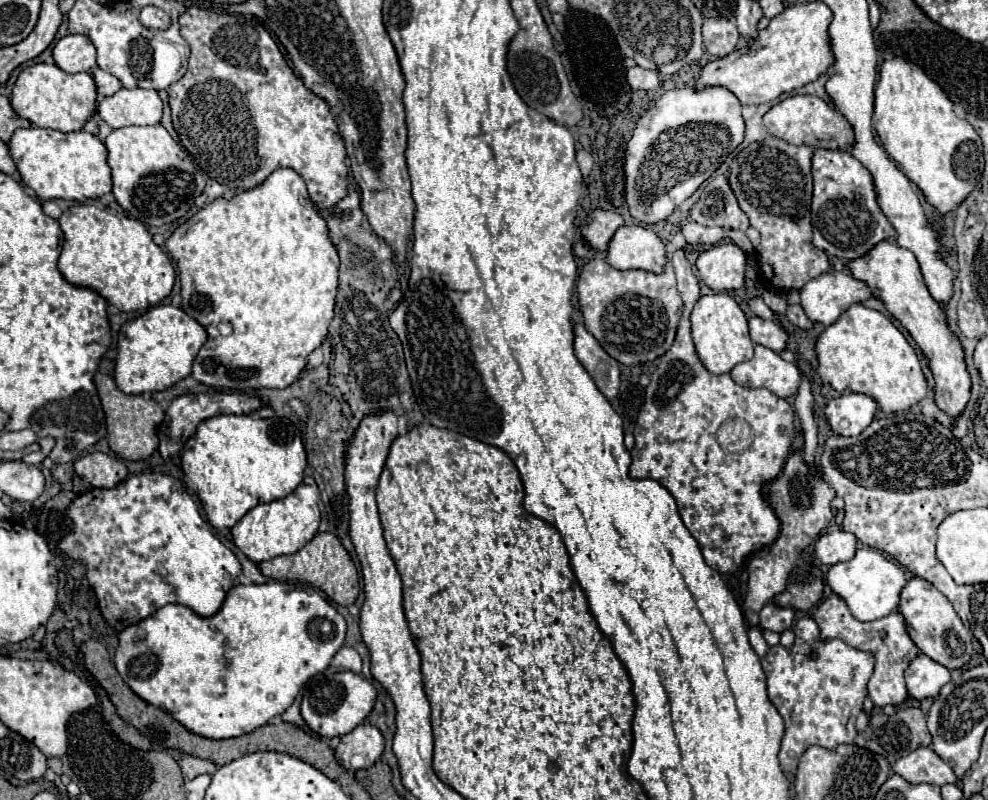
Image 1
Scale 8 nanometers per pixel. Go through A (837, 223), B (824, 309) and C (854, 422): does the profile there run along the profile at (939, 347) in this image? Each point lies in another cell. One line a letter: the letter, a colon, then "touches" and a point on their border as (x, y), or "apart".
A: touches (871, 249)
B: touches (861, 281)
C: apart

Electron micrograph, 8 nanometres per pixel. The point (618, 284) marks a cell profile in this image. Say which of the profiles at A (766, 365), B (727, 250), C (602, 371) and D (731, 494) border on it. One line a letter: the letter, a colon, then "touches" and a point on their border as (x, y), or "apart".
A: apart
B: apart
C: touches (599, 343)
D: touches (682, 306)

